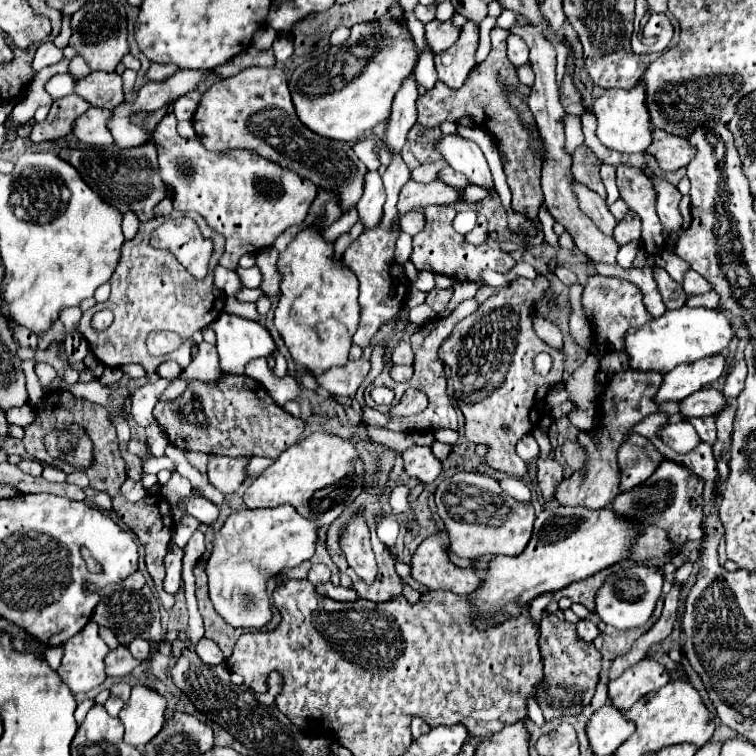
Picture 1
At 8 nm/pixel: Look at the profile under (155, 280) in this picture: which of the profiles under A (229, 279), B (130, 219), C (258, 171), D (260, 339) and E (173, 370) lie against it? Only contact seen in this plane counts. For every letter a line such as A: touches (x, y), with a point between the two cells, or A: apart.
A: touches (215, 284)
B: touches (134, 235)
C: touches (208, 226)
D: touches (215, 318)
E: touches (166, 361)

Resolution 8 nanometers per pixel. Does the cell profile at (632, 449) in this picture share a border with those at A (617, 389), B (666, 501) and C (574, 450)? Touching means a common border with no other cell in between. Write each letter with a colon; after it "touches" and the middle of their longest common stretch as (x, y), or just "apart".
A: touches (618, 463)
B: touches (645, 480)
C: apart

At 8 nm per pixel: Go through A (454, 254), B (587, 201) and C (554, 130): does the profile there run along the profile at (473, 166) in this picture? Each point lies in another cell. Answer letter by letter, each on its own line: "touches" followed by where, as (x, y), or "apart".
A: apart
B: apart
C: apart

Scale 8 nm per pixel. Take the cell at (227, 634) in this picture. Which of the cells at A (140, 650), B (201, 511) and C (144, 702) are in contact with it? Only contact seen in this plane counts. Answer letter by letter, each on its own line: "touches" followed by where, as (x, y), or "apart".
A: apart
B: apart
C: apart

